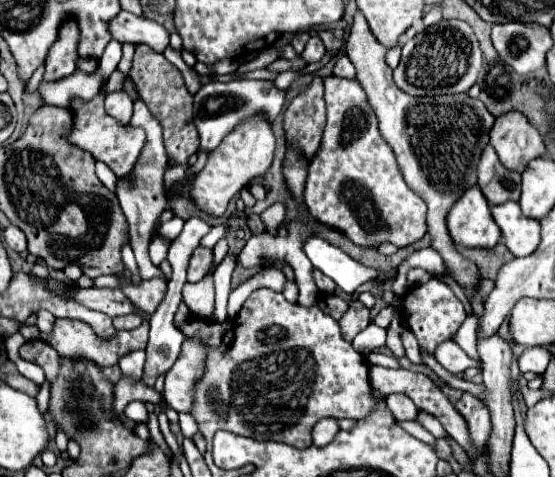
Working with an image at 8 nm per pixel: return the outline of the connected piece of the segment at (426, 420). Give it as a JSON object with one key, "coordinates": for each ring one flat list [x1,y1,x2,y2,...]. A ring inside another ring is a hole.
{"coordinates":[[419,413,419,415,417,415,417,421,419,421,429,433,433,433,435,437,447,437,447,431,443,431,443,425,441,425,437,419,433,419,431,415]]}

